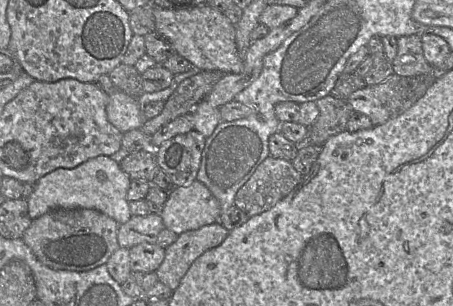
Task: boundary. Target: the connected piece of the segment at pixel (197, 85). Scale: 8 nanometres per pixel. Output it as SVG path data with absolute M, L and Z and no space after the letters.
M200 71L198 74L185 79L165 101L161 113L146 120L140 129L147 135L153 135L165 124L191 112L200 101L205 99L214 85L225 74L221 71Z

